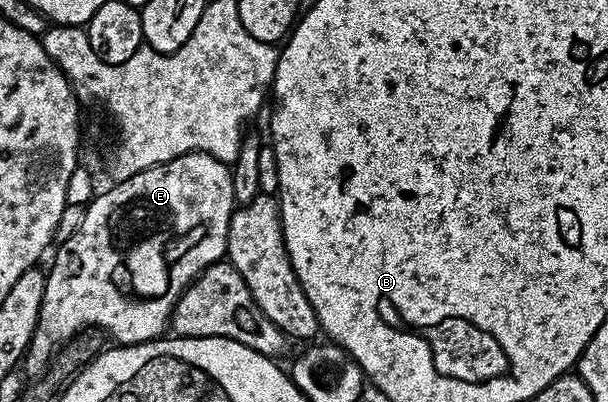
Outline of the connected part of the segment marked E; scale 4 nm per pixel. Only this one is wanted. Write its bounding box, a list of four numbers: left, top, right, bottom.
[22,150,237,376]

